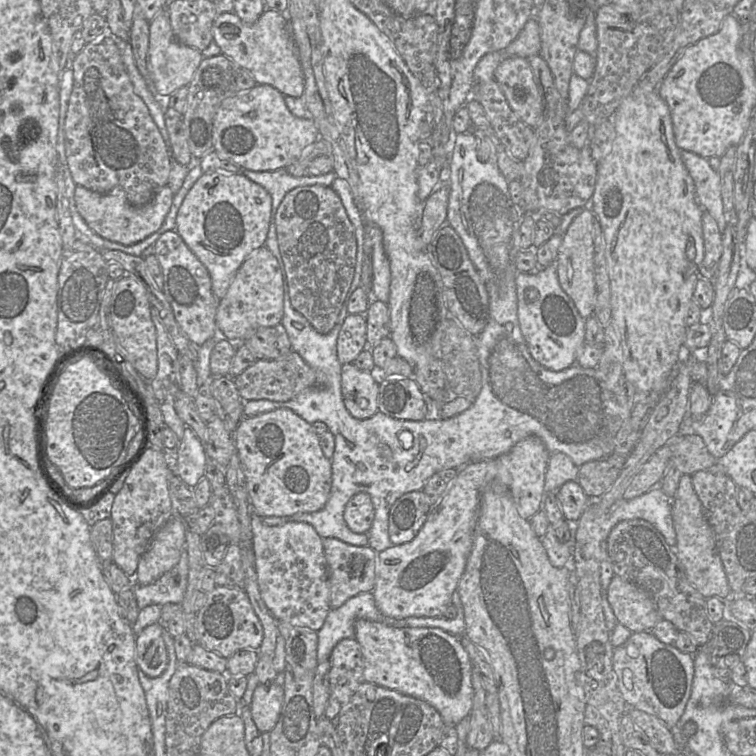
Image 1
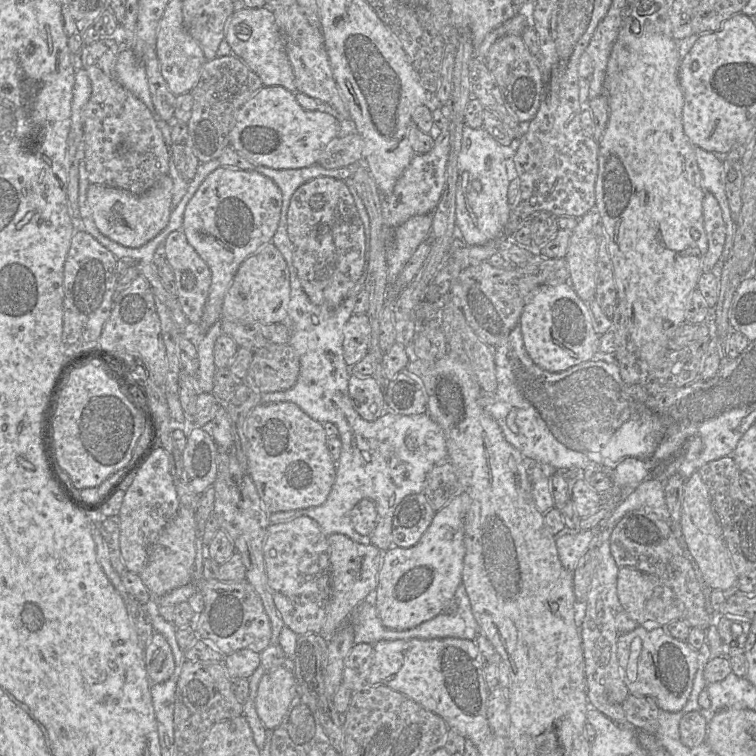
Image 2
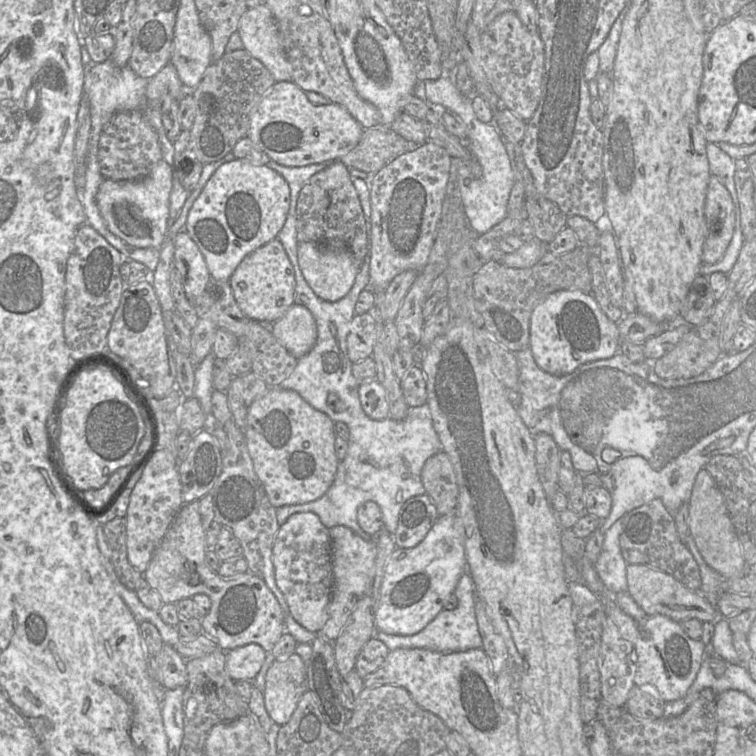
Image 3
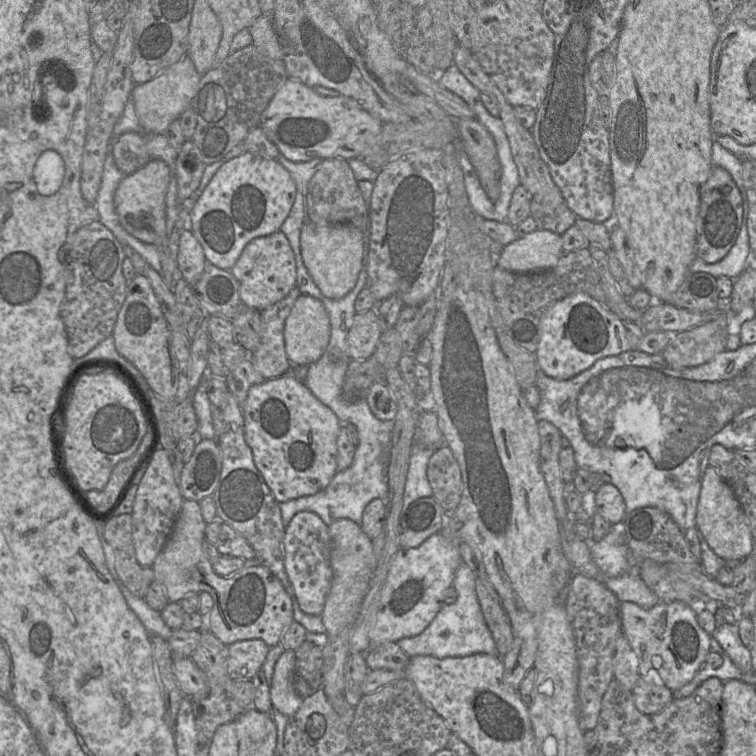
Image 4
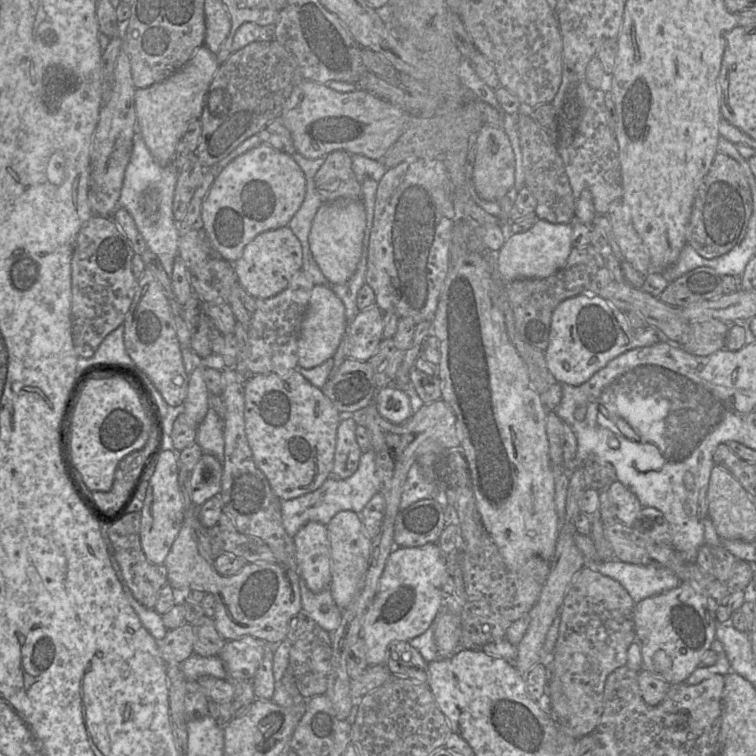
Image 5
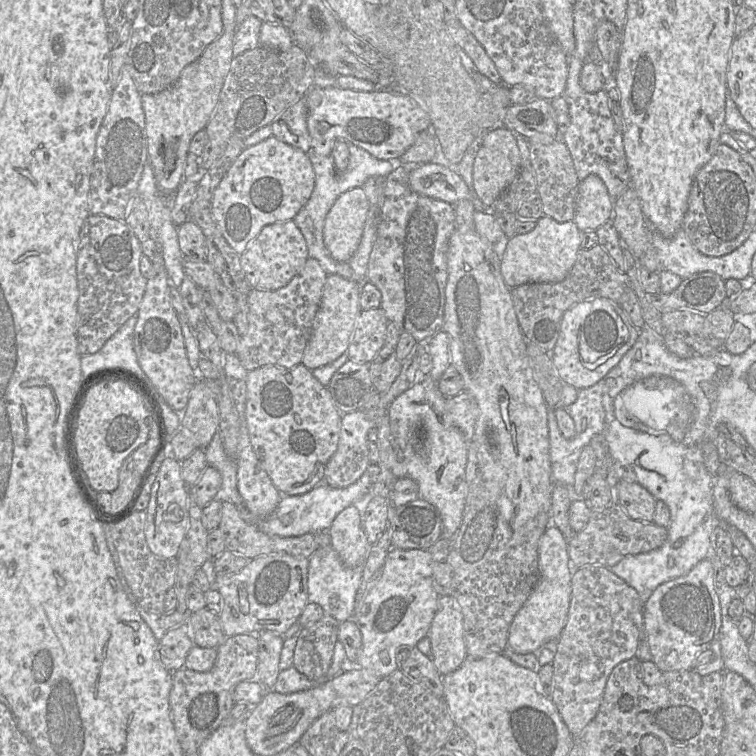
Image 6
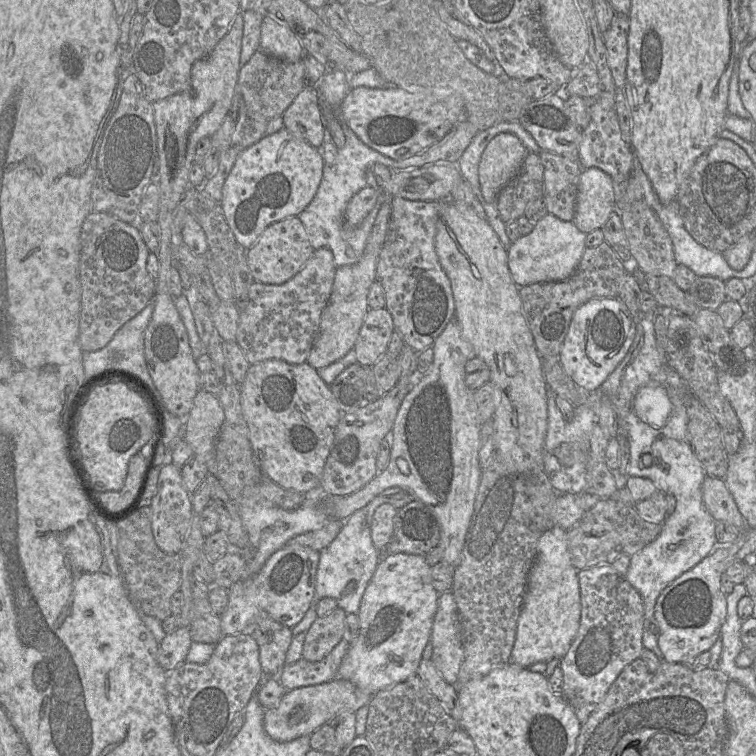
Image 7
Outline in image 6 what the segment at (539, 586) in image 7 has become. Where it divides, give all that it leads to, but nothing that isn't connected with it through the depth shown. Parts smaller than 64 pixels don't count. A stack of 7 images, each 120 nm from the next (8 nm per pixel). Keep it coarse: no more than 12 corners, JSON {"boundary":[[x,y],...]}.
{"boundary":[[553,524],[539,540],[540,579],[515,615],[508,648],[558,640],[573,567]]}

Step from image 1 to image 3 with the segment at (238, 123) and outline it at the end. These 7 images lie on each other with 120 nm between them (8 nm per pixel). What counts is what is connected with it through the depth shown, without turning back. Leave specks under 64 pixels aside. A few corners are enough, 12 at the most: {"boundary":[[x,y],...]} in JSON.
{"boundary":[[276,82],[247,137],[272,161],[337,161],[364,128]]}

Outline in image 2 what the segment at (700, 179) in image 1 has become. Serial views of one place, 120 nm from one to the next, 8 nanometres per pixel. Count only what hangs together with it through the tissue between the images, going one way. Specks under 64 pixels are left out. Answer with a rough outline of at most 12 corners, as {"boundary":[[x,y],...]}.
{"boundary":[[694,147],[703,188],[717,199],[733,236],[726,195],[724,163]]}

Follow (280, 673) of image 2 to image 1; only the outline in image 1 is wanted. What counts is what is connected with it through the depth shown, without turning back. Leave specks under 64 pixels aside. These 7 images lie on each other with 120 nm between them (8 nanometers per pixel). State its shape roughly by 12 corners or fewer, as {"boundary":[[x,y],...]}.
{"boundary":[[258,684],[250,704],[261,733],[276,725],[284,688]]}

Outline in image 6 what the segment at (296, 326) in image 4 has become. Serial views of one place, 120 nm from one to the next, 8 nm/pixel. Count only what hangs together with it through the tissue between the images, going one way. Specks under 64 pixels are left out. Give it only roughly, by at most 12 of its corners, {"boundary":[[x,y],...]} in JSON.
{"boundary":[[327,276],[301,361],[314,370],[347,351],[361,284]]}

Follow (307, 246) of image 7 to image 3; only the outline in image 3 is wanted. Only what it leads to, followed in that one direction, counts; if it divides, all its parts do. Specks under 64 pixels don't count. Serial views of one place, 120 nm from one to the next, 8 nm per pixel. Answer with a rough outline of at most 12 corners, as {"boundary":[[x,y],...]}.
{"boundary":[[277,238],[229,283],[241,311],[273,324],[294,304],[294,268]]}

